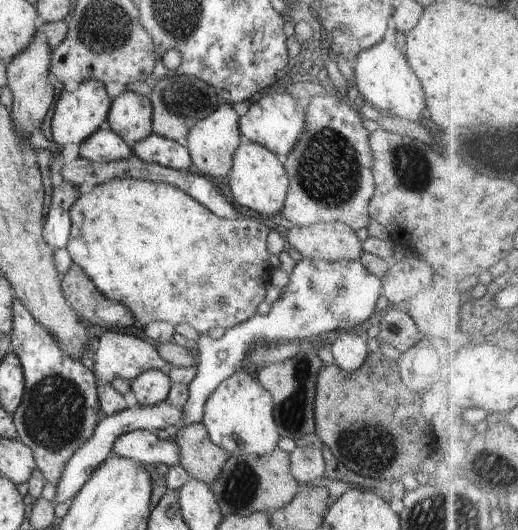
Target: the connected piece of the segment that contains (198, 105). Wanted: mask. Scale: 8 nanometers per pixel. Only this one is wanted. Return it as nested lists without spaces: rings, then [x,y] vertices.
[[[187,75],[166,76],[150,84],[149,100],[152,104],[152,132],[165,138],[176,140],[179,144],[186,144],[187,133],[199,122],[209,116],[224,100],[217,91],[204,80]]]

